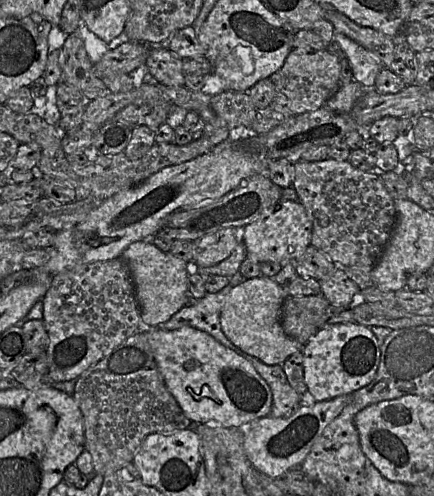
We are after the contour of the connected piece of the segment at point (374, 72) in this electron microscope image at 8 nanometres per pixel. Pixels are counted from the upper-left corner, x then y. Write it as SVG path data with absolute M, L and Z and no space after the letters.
M337 32L335 39L350 61L354 80L364 89L374 88L376 77L383 68L380 59L343 33Z

